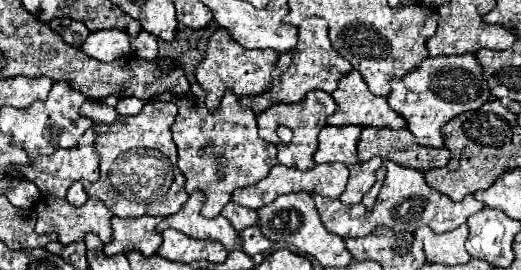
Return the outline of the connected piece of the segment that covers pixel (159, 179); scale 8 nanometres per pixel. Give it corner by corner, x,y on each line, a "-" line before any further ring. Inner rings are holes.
174,102
144,104
136,116
120,116
114,124
94,124
98,132
96,148
100,156
100,180
82,182
88,196
100,198
120,218
138,216
172,216
186,202
184,174
176,164
176,144
172,140
172,124
178,116

